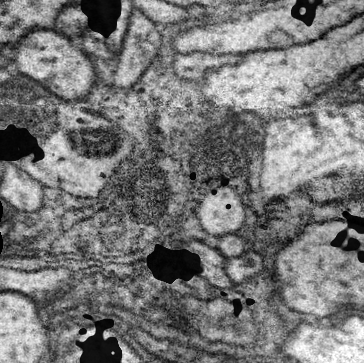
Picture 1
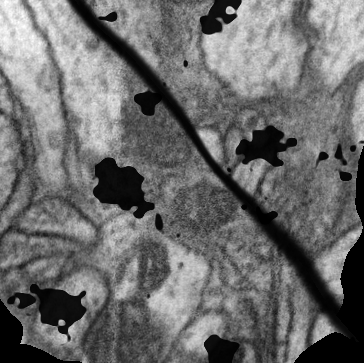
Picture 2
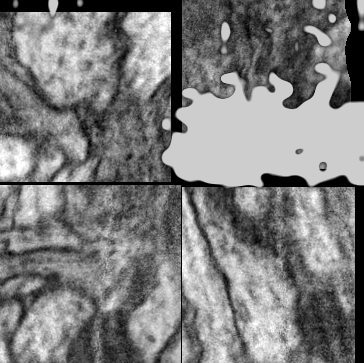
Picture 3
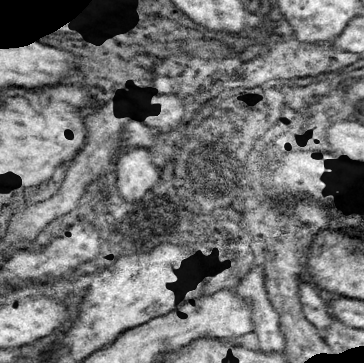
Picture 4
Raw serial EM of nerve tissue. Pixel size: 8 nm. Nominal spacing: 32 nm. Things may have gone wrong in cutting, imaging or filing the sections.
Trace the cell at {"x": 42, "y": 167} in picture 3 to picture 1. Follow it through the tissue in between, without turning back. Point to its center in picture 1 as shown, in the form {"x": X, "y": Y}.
{"x": 228, "y": 245}

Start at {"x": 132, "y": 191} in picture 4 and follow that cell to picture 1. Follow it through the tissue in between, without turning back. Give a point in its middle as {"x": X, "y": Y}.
{"x": 221, "y": 212}

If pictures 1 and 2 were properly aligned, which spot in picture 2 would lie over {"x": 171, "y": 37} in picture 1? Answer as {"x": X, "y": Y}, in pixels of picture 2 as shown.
{"x": 47, "y": 187}

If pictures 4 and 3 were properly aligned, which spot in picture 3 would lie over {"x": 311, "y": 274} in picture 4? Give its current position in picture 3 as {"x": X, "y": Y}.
{"x": 53, "y": 291}

